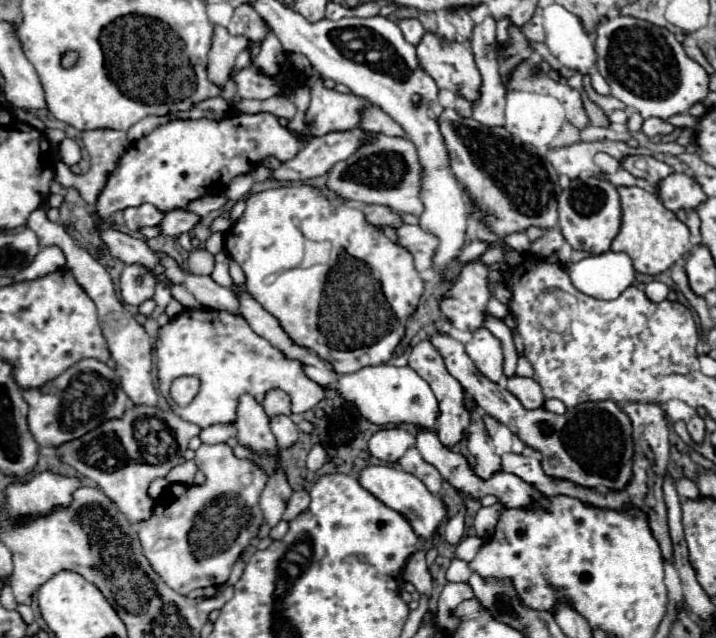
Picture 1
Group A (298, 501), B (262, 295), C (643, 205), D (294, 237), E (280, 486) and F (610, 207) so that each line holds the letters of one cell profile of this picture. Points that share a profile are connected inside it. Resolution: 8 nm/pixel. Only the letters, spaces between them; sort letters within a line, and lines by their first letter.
A
B D
C
E
F

